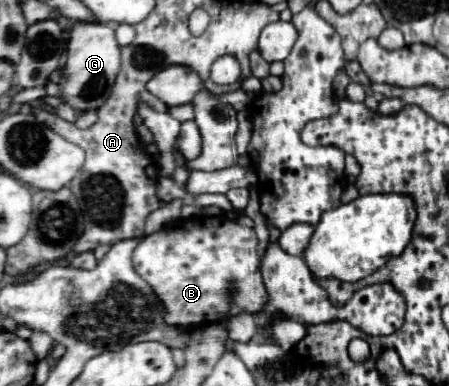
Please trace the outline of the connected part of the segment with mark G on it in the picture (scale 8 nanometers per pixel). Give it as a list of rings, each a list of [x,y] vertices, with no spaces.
[[[112,23],[74,25],[68,43],[68,57],[60,79],[62,99],[78,113],[98,111],[110,97],[116,77],[120,73],[120,47],[114,37]]]

